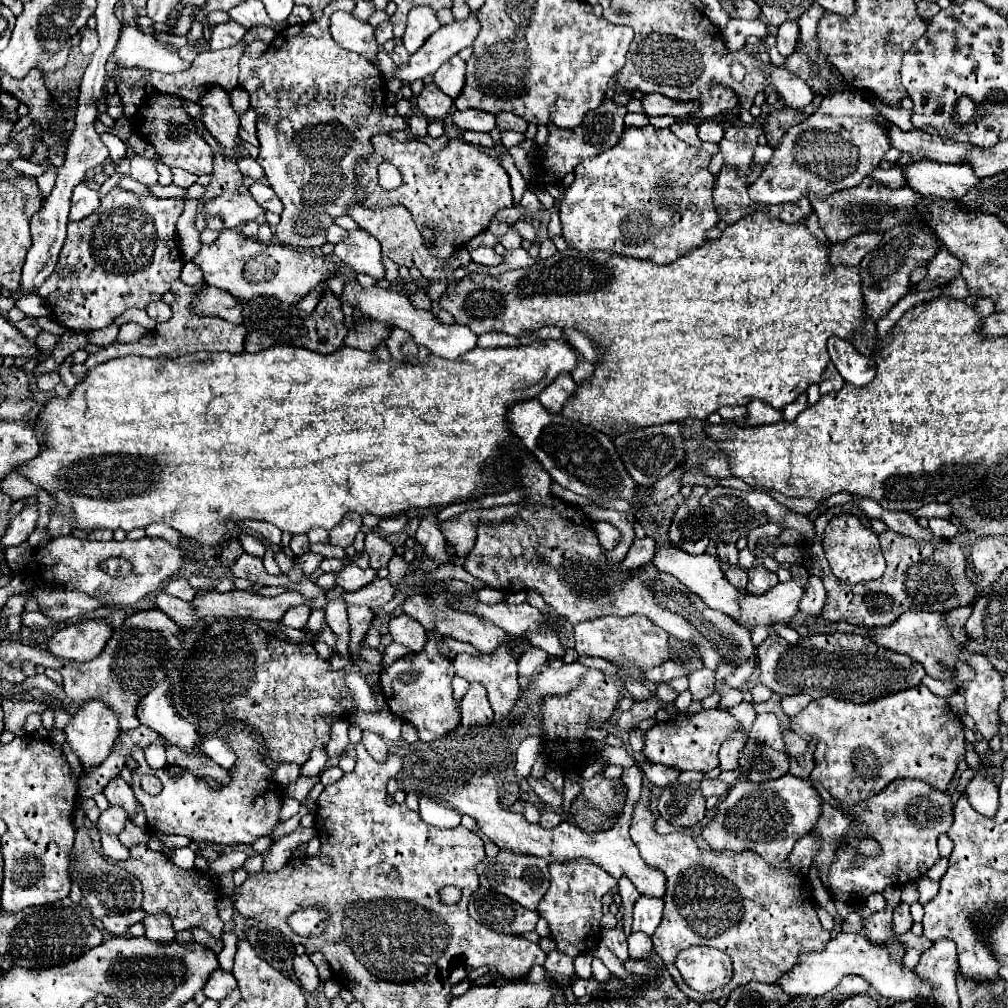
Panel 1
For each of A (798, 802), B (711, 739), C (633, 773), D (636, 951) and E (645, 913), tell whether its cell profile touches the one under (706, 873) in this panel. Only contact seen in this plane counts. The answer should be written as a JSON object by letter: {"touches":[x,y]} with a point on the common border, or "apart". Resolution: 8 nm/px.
{"A":{"touches":[752,851]},"B":"apart","C":{"touches":[633,804]},"D":{"touches":[652,943]},"E":{"touches":[662,916]}}

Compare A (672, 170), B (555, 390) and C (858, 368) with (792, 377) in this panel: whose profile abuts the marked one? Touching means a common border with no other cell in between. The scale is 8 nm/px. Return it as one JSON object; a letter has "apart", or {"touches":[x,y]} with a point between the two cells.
{"A":{"touches":[635,257]},"B":{"touches":[568,398]},"C":{"touches":[828,340]}}

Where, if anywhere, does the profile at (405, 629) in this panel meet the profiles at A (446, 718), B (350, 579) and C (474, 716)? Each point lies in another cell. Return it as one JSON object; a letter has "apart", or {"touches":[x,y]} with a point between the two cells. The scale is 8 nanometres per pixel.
{"A":{"touches":[424,643]},"B":"apart","C":"apart"}

